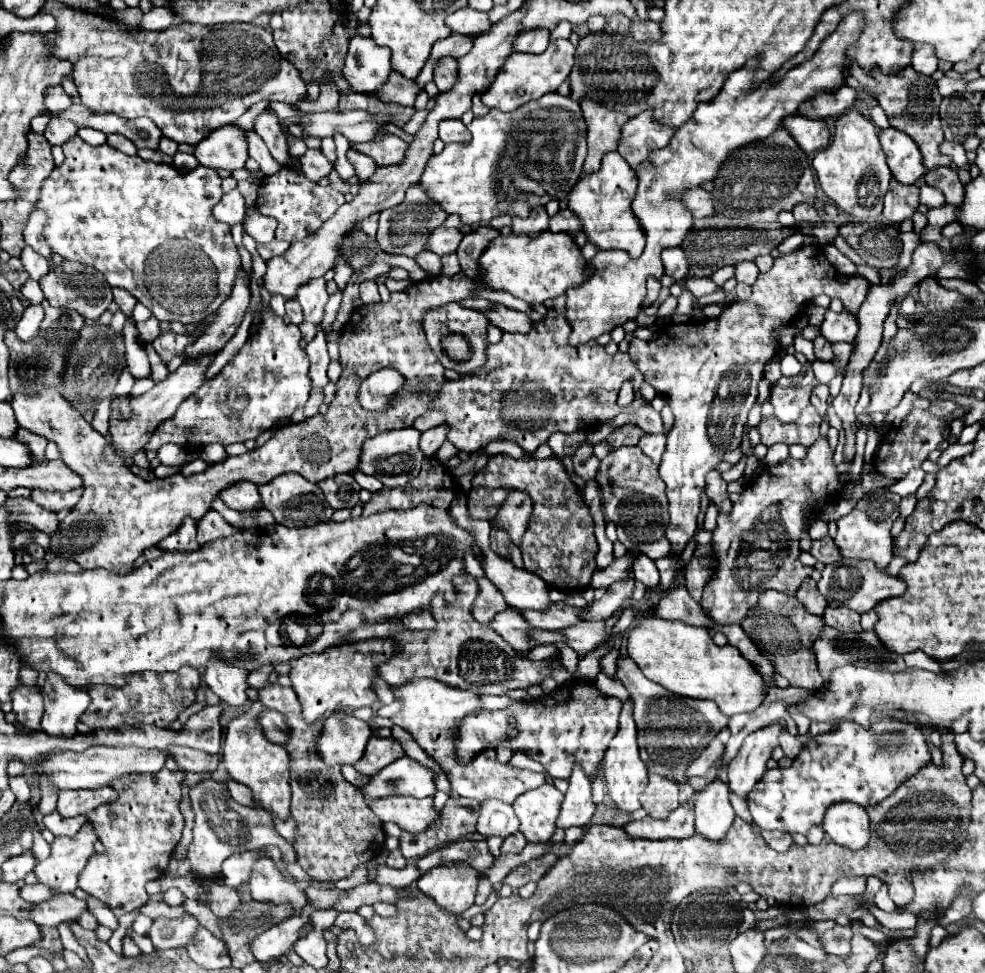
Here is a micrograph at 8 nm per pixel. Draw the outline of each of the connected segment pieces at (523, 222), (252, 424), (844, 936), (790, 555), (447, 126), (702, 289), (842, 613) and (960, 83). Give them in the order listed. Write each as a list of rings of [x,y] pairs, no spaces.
[[[534,208],[528,218],[512,218],[512,232],[514,234],[526,234],[526,236],[536,236],[544,230],[548,230],[548,220],[550,216],[546,214],[546,208]]]
[[[264,308],[254,336],[248,338],[216,378],[204,382],[194,396],[188,396],[178,406],[178,412],[170,420],[158,426],[144,450],[158,450],[168,442],[184,448],[204,448],[212,442],[222,446],[246,442],[270,430],[282,416],[290,416],[296,408],[304,406],[312,384],[308,378],[308,356],[298,346],[300,338],[298,326],[284,324],[270,308]]]
[[[852,922],[846,924],[846,926],[834,926],[832,930],[826,932],[826,936],[822,936],[822,948],[828,952],[828,954],[834,954],[834,956],[846,956],[850,954],[850,940],[852,940],[854,932],[852,932]]]
[[[820,438],[808,448],[804,460],[788,458],[776,466],[768,466],[760,480],[748,484],[744,492],[730,494],[734,508],[730,516],[718,514],[718,526],[712,532],[718,570],[702,596],[702,608],[710,614],[714,624],[740,624],[764,590],[774,588],[778,592],[796,594],[802,580],[810,578],[814,572],[798,560],[798,540],[806,530],[802,508],[810,506],[812,510],[818,510],[824,502],[838,496],[838,490],[840,482],[828,440]]]
[[[442,120],[442,124],[440,124],[440,140],[468,144],[470,142],[470,132],[462,124],[462,120]]]
[[[694,278],[694,280],[684,280],[684,282],[680,282],[680,284],[682,284],[684,288],[688,288],[696,298],[720,290],[710,278],[702,278],[702,280],[700,280],[700,278]]]
[[[828,606],[824,612],[824,620],[828,626],[836,628],[842,634],[860,634],[862,632],[860,614],[848,610],[848,608],[842,608],[842,606],[838,606],[838,608]]]
[[[942,78],[936,82],[938,90],[942,96],[952,96],[954,92],[964,92],[966,90],[966,80],[952,80],[952,78]]]

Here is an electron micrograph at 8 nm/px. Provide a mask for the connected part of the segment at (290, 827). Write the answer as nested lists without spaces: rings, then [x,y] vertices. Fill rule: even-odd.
[[[290,818],[290,820],[286,820],[286,822],[278,822],[276,820],[276,830],[288,840],[288,842],[292,842],[294,840],[294,832],[296,832],[296,826],[294,826],[296,822]]]

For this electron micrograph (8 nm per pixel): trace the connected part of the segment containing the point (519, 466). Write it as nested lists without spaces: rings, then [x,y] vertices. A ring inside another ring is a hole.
[[[496,454],[490,458],[488,466],[478,472],[472,480],[472,490],[468,492],[468,510],[472,518],[494,518],[498,512],[498,506],[502,504],[502,496],[506,496],[510,492],[510,488],[518,488],[526,494],[530,494],[532,498],[532,516],[528,522],[528,530],[522,536],[522,558],[524,558],[524,568],[528,572],[538,574],[548,586],[558,588],[558,590],[584,590],[586,586],[590,586],[592,574],[598,570],[598,566],[594,564],[594,556],[598,552],[598,542],[594,536],[594,524],[590,518],[590,512],[578,492],[578,486],[572,482],[572,478],[568,476],[564,464],[558,458],[548,458],[548,460],[516,460],[510,458],[506,454]]]

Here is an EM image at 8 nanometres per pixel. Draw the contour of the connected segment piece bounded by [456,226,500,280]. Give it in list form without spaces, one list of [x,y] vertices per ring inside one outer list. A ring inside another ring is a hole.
[[[480,226],[476,232],[470,232],[462,238],[456,254],[460,258],[460,266],[462,266],[462,272],[466,276],[470,276],[472,280],[478,280],[478,256],[480,252],[484,252],[488,248],[488,244],[498,236],[500,232],[490,228],[490,226]]]

